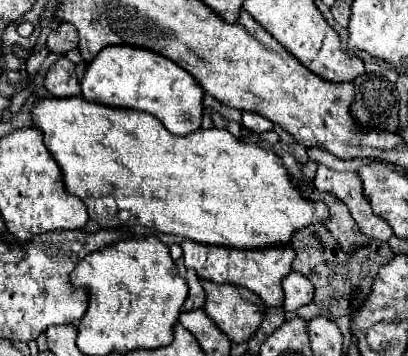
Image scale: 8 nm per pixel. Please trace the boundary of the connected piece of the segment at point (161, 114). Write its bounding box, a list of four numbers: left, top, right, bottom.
[82,45,204,135]

